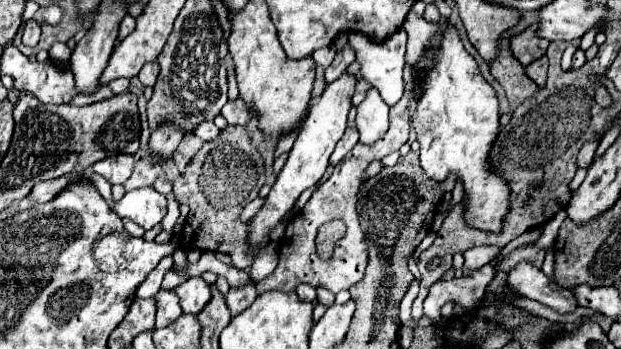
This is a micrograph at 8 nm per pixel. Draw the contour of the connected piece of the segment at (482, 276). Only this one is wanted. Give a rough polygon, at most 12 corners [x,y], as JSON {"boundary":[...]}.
{"boundary":[[492,265],[430,287],[424,313],[440,321],[448,301],[472,311],[494,277]]}

